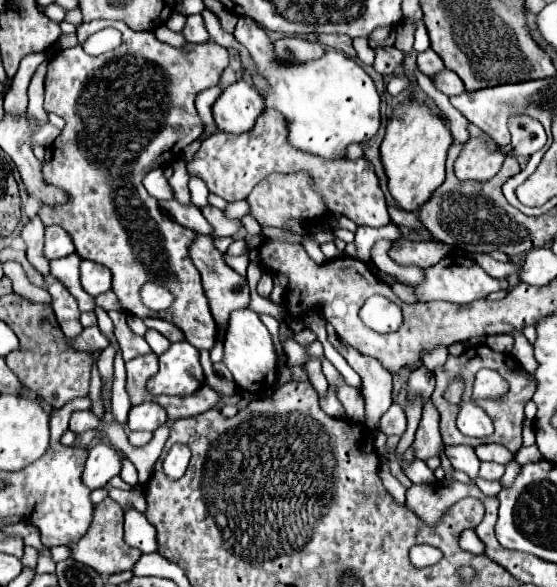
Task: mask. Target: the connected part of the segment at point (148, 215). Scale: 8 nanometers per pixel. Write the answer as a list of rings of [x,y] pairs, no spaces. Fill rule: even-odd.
[[[92,20],[88,24],[80,24],[76,36],[80,44],[68,50],[60,50],[50,60],[44,80],[44,110],[62,116],[66,120],[66,126],[54,140],[52,160],[42,166],[42,174],[44,182],[62,188],[68,200],[58,206],[38,208],[38,218],[42,218],[46,226],[62,226],[70,234],[80,258],[88,258],[110,268],[114,278],[112,290],[118,296],[122,310],[138,318],[168,320],[184,332],[186,340],[194,348],[210,350],[216,342],[216,322],[212,318],[208,298],[202,290],[200,274],[192,260],[188,260],[188,244],[192,242],[194,232],[180,226],[160,210],[158,200],[152,198],[142,186],[142,178],[152,168],[162,168],[166,160],[176,160],[182,150],[204,132],[204,124],[194,108],[194,98],[198,92],[218,84],[224,68],[228,66],[228,52],[216,42],[184,44],[182,48],[174,48],[170,44],[158,42],[152,32],[136,32],[130,30],[124,22],[110,20]],[[106,26],[122,32],[122,44],[116,50],[100,56],[86,54],[82,50],[82,42]],[[150,280],[166,286],[176,296],[174,304],[168,310],[154,312],[140,302],[140,288]]]

